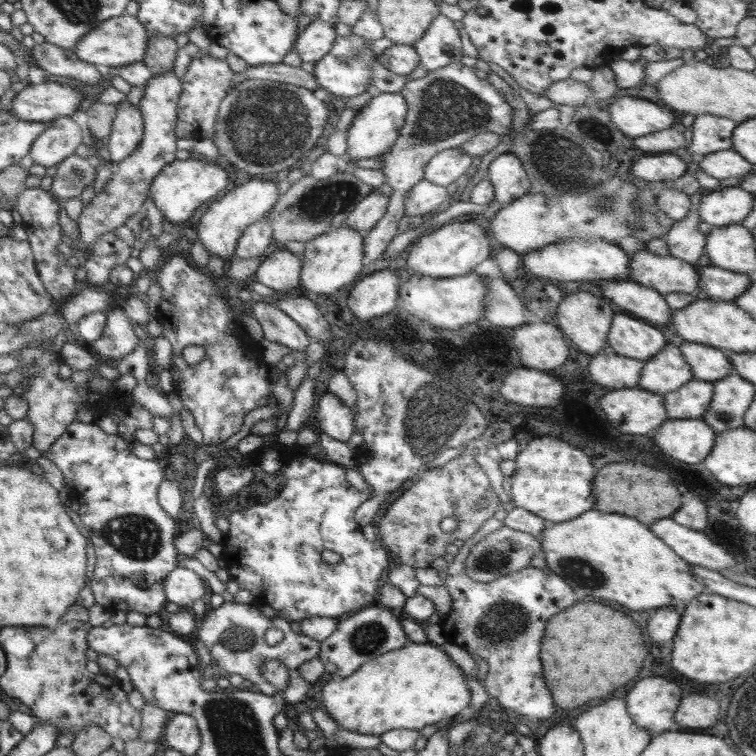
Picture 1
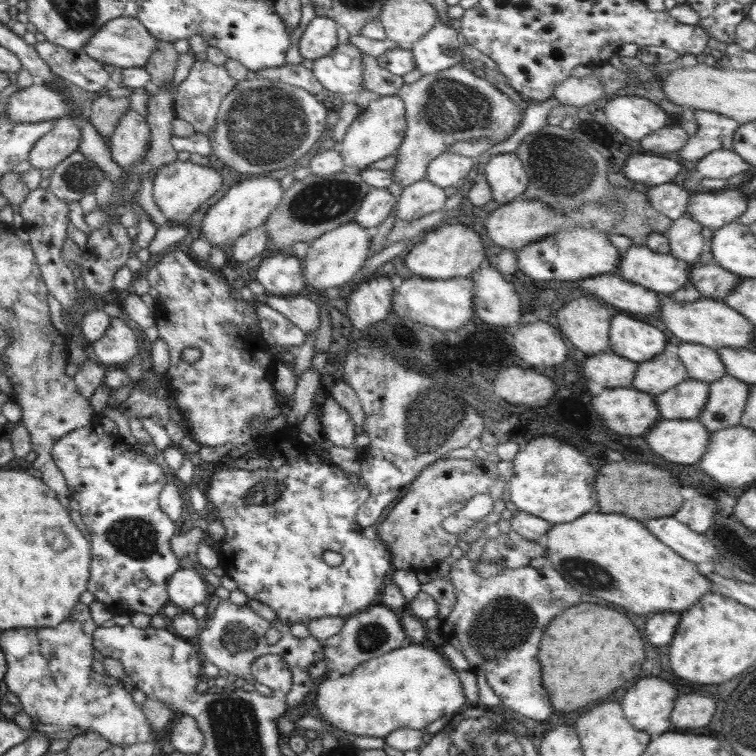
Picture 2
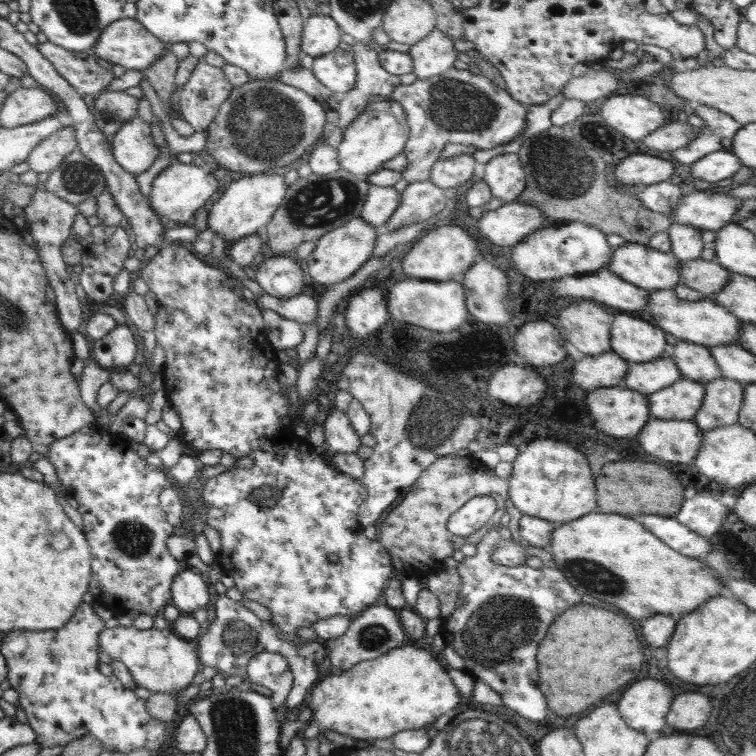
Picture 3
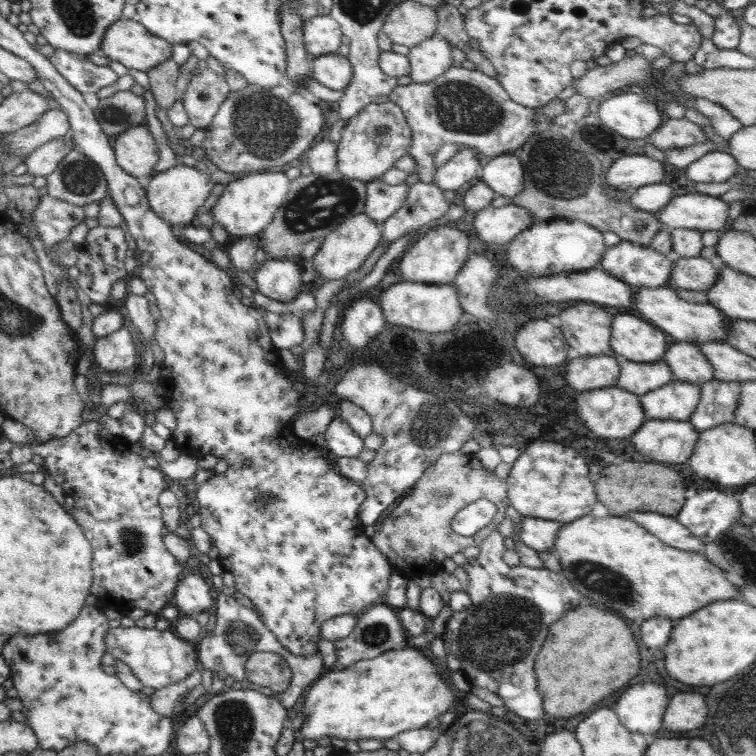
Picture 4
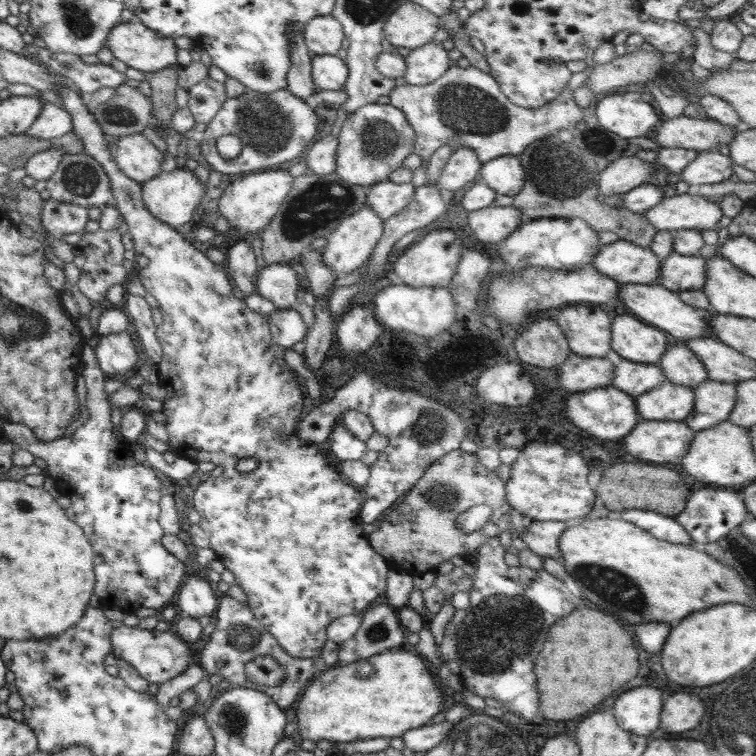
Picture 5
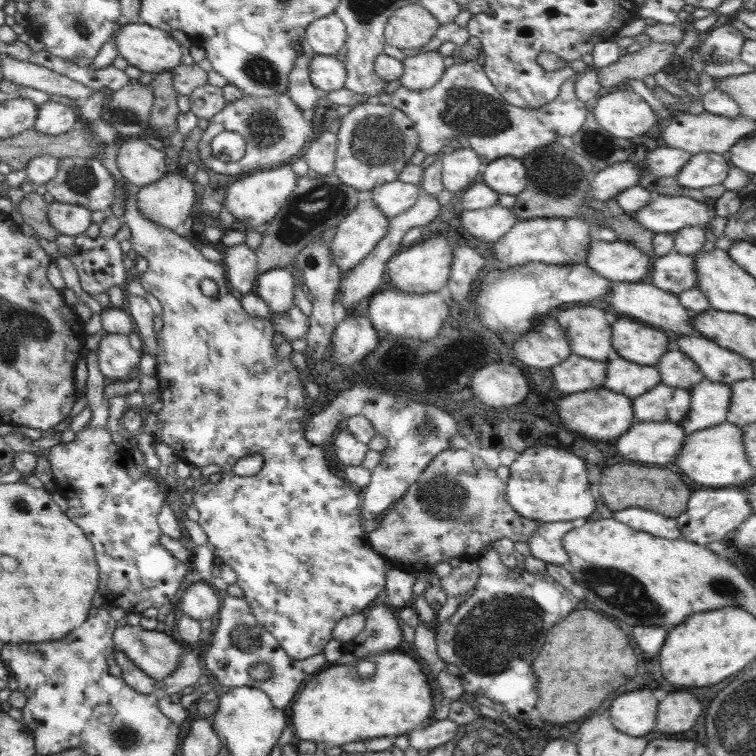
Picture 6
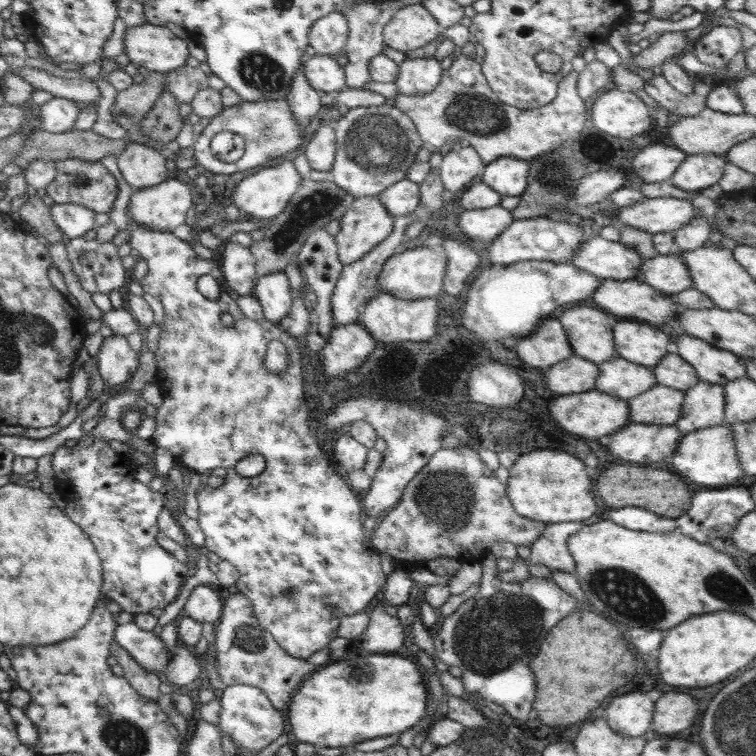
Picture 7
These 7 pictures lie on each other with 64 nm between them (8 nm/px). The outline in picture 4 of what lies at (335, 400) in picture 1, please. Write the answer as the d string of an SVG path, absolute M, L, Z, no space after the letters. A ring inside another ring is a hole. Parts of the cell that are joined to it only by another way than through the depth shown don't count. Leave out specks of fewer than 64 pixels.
M339 415L331 416L331 421L325 431L324 446L340 458L358 458L364 442Z

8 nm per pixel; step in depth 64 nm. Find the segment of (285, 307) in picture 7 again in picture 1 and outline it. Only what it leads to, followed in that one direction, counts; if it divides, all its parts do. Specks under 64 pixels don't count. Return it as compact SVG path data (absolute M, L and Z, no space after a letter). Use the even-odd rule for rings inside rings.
M292 251L273 252L262 258L252 280L291 296L301 282L301 259Z

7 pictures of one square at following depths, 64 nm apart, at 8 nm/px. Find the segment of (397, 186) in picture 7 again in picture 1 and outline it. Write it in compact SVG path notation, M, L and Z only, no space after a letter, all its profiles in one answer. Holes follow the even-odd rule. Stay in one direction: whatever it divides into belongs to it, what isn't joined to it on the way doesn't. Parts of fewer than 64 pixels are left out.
M374 189L368 193L348 215L345 226L367 234L388 212L389 197Z

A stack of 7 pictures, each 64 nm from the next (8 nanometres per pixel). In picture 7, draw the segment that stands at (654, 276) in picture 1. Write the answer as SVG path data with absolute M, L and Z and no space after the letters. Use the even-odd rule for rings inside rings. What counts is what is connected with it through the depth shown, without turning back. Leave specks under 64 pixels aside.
M597 235L590 239L585 237L570 263L599 279L622 281L637 279L643 258L621 241L610 241Z

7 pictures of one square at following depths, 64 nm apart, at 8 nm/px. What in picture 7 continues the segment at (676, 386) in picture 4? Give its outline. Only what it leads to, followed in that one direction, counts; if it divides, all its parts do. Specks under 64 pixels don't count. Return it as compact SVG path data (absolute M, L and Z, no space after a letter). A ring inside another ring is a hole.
M656 384L626 401L628 420L640 424L672 426L680 417L684 395L681 390Z

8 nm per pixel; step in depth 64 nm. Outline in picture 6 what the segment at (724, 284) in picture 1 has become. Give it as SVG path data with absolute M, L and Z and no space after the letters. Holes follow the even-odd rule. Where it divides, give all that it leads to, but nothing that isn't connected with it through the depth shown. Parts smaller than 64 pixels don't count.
M676 251L652 258L652 266L648 270L648 282L654 286L672 294L678 294L683 290L694 288L698 284L697 272L695 269L695 258L693 255L683 255Z

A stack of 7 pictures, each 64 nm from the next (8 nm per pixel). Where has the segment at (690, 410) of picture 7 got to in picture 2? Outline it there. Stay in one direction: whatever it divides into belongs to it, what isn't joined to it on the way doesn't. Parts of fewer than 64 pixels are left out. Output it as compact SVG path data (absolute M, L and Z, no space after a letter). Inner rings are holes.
M726 373L722 378L709 383L709 395L702 413L698 415L697 422L700 422L709 433L723 430L729 427L739 426L744 407L748 401L751 385L738 380Z

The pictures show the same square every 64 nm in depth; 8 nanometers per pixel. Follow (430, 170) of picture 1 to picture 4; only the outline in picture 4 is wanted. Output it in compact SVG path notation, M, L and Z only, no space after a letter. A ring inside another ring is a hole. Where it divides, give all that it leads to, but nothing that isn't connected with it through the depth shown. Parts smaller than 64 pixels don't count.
M462 148L448 162L434 171L434 180L442 190L456 191L472 178L480 176L483 162L476 159L471 148Z

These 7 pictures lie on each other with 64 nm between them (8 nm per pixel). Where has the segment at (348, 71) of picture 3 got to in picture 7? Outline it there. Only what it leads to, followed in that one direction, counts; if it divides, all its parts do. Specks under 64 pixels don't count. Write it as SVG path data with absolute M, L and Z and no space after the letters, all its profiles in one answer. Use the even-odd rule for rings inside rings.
M314 55L304 64L306 82L314 90L323 93L337 92L345 87L345 72L343 67L330 55Z

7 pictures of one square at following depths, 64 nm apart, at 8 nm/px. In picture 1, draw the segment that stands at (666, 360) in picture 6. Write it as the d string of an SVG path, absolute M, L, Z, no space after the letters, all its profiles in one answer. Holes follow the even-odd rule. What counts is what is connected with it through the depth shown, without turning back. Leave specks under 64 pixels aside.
M684 341L679 349L694 379L713 383L734 372L725 350L688 341Z

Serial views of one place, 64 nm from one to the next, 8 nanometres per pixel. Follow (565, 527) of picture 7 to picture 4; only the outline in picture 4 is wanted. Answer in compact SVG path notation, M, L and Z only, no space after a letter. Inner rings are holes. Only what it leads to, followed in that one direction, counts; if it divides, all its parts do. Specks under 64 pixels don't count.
M521 517L521 519L520 540L536 552L554 553L554 541L564 523L532 517Z

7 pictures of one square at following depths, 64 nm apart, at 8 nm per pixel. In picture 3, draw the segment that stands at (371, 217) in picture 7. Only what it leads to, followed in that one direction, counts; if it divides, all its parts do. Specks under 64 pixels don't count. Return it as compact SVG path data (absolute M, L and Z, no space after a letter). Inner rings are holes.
M360 216L334 230L329 230L316 240L316 247L306 258L308 274L314 282L326 286L335 285L350 278L371 257L380 232L381 230L366 223Z

